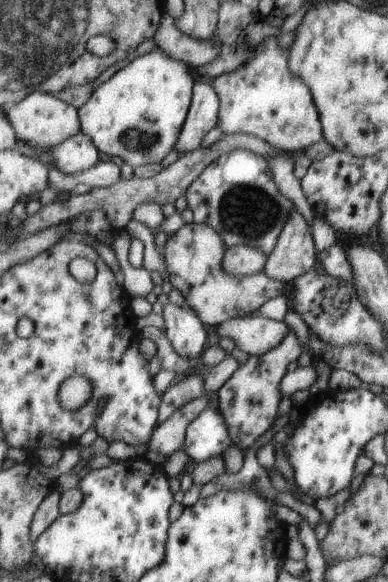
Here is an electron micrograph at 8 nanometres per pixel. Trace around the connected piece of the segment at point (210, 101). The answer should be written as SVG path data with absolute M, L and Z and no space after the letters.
M197 78L193 85L190 109L174 147L181 156L200 147L202 137L218 123L219 109L220 99L210 80Z

